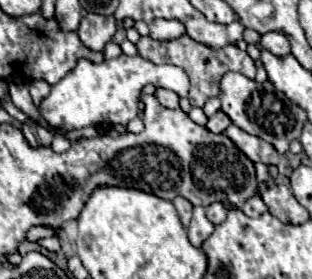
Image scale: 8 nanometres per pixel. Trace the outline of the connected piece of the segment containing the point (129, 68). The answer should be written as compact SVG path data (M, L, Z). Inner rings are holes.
M118 56L114 60L104 60L92 64L80 60L76 68L52 86L44 102L38 104L38 112L50 126L64 126L68 130L100 126L104 124L128 124L138 116L138 98L144 86L162 86L174 90L178 96L188 94L188 76L184 70L172 64L154 64L140 56Z

